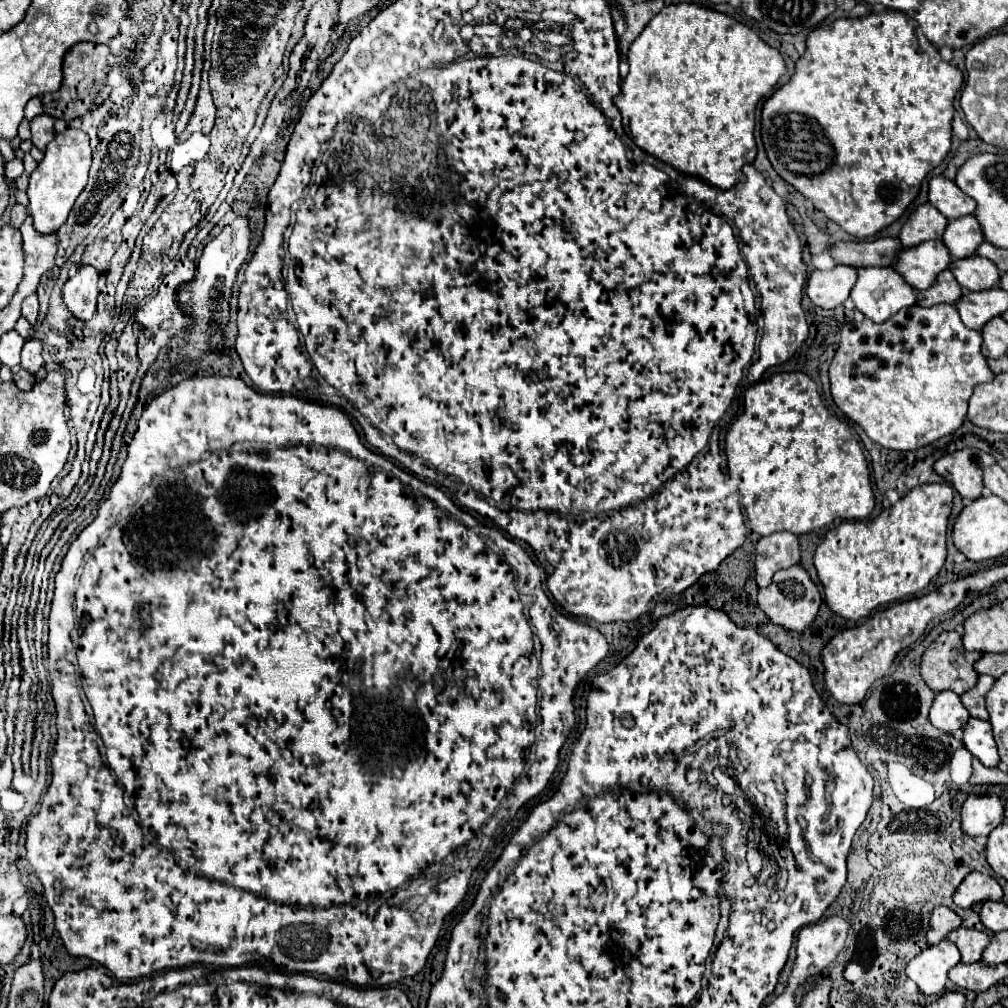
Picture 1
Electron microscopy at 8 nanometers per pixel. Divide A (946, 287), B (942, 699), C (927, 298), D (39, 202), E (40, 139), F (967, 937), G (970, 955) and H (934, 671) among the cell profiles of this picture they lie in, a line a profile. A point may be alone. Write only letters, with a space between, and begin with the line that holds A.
A C
B
D
E
F G
H

